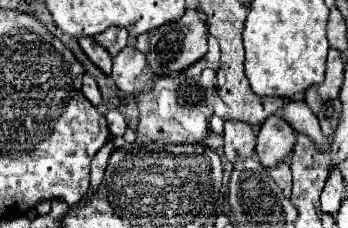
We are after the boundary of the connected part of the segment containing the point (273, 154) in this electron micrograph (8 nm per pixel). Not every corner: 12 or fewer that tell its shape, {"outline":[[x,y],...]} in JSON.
{"outline":[[266,118],[256,136],[262,166],[288,162],[294,128]]}

